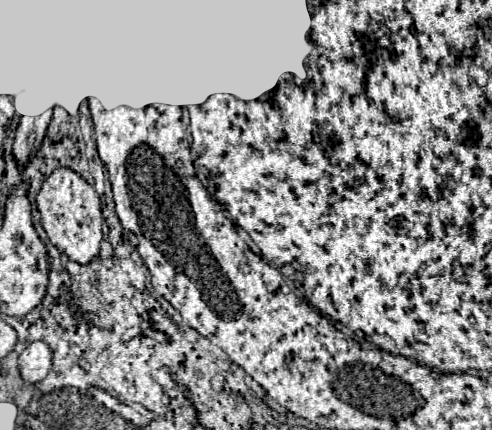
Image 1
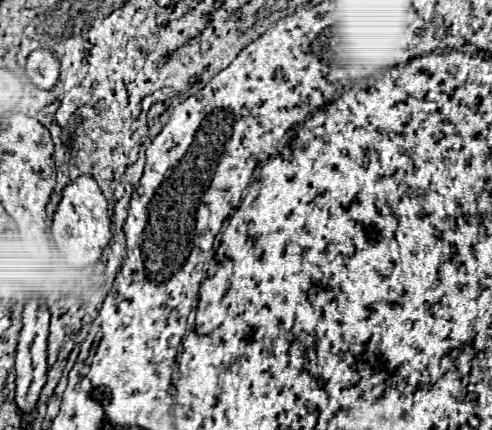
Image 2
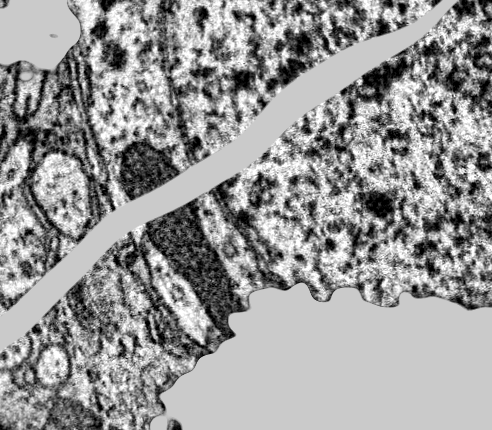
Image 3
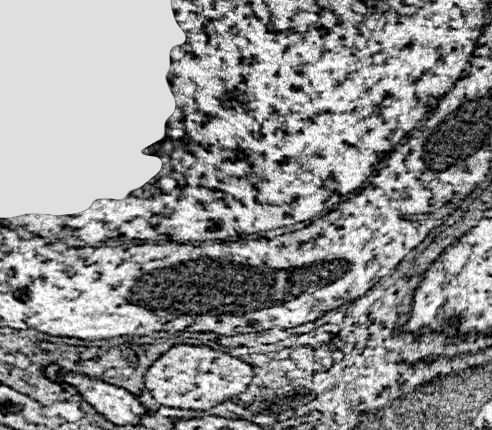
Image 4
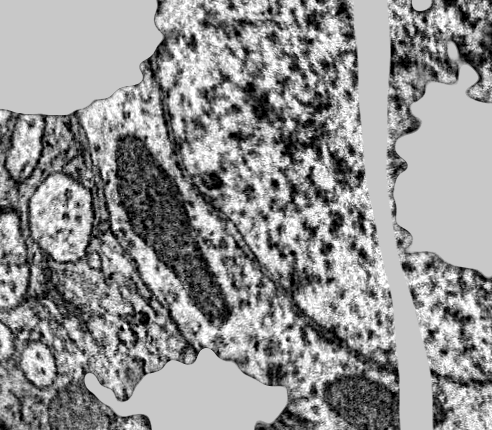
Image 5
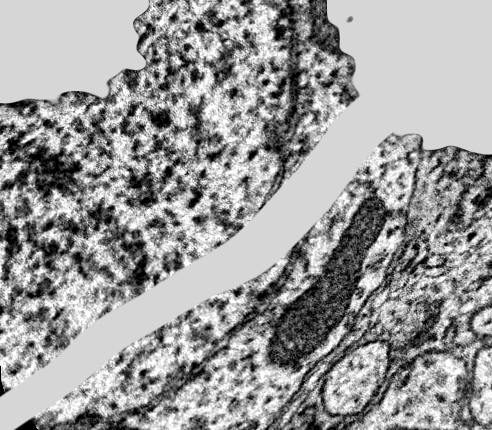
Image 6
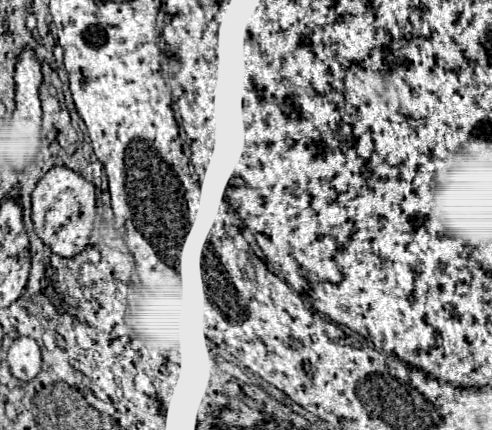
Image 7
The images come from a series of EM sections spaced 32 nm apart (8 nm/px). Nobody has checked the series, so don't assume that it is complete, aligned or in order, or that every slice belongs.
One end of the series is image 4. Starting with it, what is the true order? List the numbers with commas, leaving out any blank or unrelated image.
4, 5, 7, 1, 6, 2, 3

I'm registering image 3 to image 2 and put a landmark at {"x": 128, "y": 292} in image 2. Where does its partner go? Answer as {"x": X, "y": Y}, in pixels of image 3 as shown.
{"x": 109, "y": 130}

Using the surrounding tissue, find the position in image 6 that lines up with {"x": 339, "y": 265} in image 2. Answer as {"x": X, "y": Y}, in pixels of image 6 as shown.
{"x": 151, "y": 163}

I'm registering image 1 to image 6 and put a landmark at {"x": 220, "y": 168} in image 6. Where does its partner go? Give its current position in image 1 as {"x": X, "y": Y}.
{"x": 304, "y": 217}

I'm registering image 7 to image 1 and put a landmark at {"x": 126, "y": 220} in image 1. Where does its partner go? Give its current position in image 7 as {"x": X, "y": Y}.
{"x": 119, "y": 214}

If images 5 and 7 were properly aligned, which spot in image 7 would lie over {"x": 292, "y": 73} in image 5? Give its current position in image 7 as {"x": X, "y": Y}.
{"x": 324, "y": 75}

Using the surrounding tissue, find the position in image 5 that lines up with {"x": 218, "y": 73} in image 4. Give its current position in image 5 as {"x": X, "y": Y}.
{"x": 356, "y": 149}

